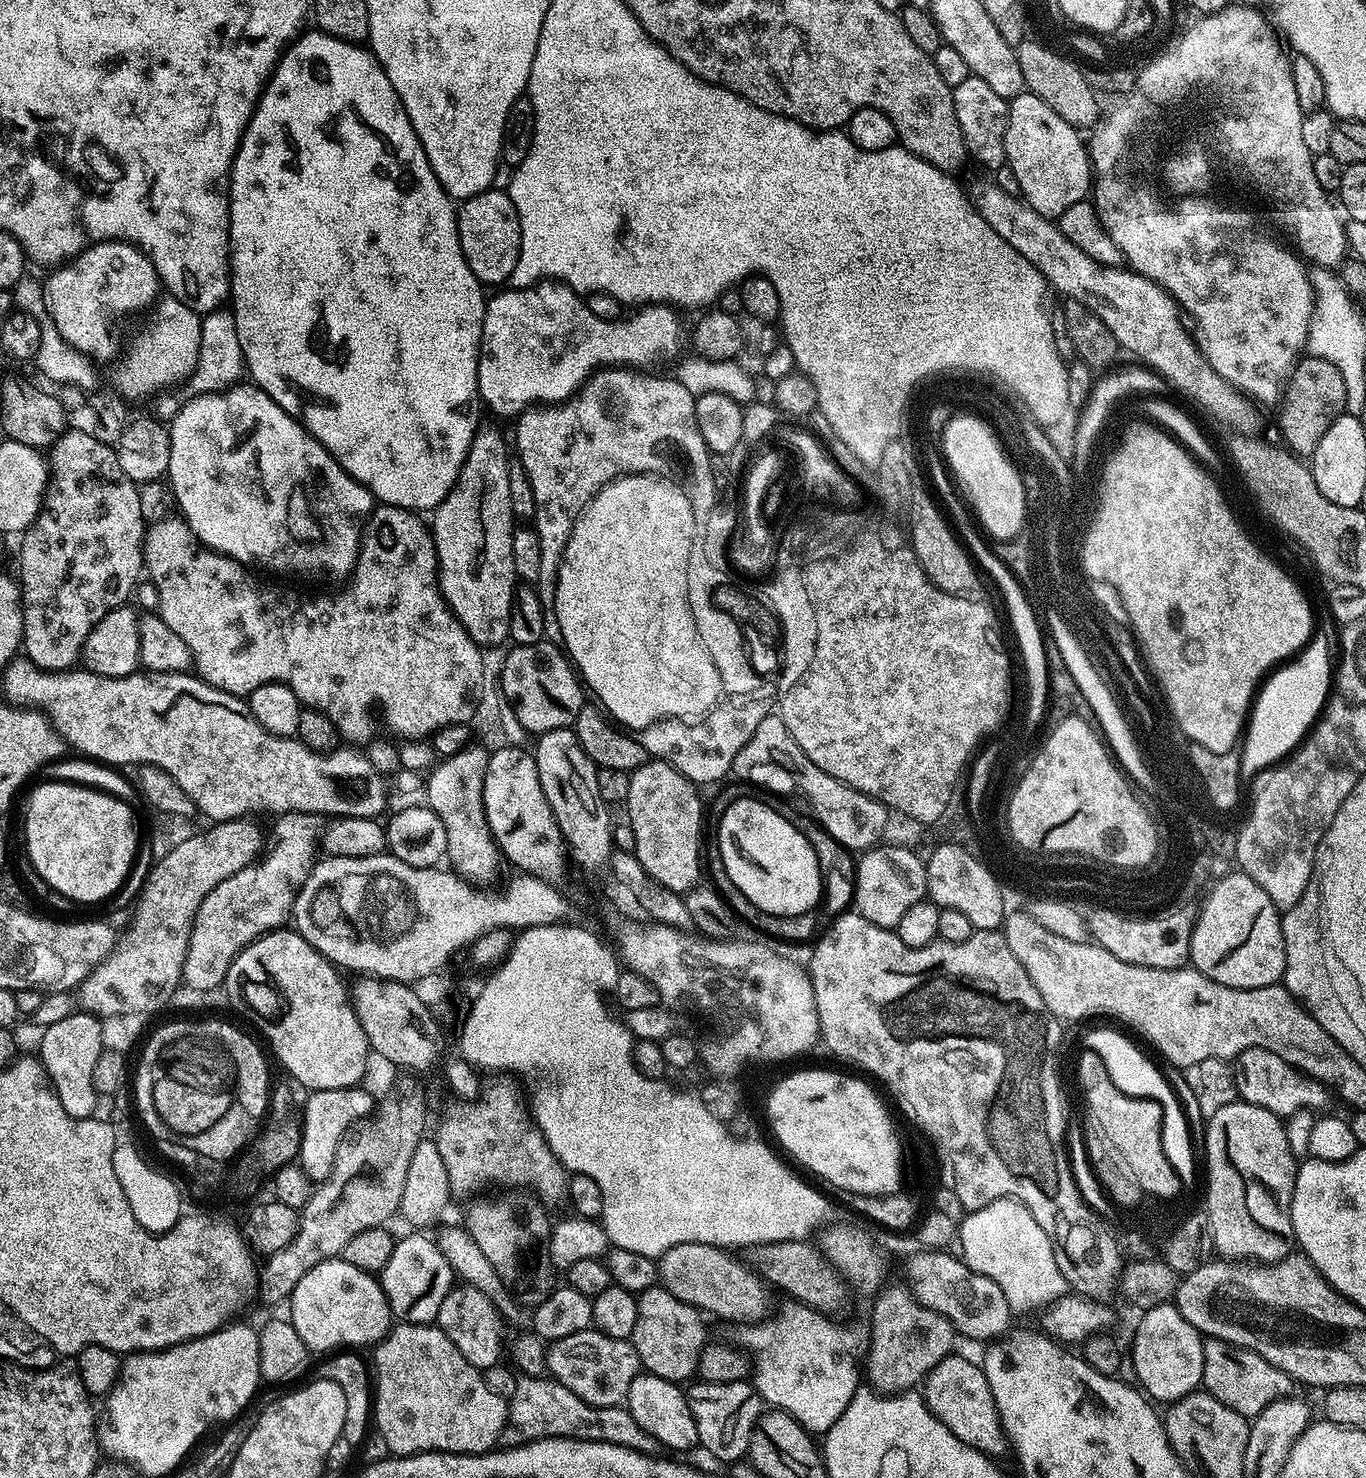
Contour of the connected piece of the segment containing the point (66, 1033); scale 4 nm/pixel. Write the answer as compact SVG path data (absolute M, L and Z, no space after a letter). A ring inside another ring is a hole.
M76 1010L62 1021L45 1027L42 1034L44 1037L40 1040L38 1059L44 1065L48 1081L52 1083L52 1088L58 1094L58 1102L62 1102L62 1110L66 1110L68 1116L73 1116L79 1120L89 1119L95 1113L92 1111L95 1110L96 1102L98 1102L98 1095L94 1088L94 1068L98 1063L98 1058L106 1052L102 1038L101 1021L91 1012Z

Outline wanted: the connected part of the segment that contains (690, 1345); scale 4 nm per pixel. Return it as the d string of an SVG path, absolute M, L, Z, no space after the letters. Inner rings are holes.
M663 1286L647 1288L638 1296L638 1322L634 1322L631 1341L647 1375L677 1382L691 1381L700 1371L704 1345L710 1336L704 1329L705 1317L700 1309L674 1298Z

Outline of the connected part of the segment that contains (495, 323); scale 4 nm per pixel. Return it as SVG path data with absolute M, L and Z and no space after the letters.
M537 282L531 288L509 287L507 291L498 293L493 300L491 297L484 305L484 329L480 339L480 365L476 375L476 391L479 399L482 404L484 400L485 406L496 416L516 418L529 406L555 406L563 401L570 400L584 387L590 376L601 371L605 366L627 366L632 370L648 370L651 369L648 368L651 364L664 364L667 360L672 360L679 354L680 339L683 336L685 339L686 336L686 330L684 334L684 328L680 325L681 313L675 307L667 304L646 304L629 311L632 313L628 317L625 315L623 318L604 320L597 314L592 313L578 293L563 282Z

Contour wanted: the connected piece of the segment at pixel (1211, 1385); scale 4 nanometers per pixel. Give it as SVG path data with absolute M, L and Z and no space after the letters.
M1205 1339L1203 1391L1209 1392L1222 1406L1230 1406L1238 1414L1254 1418L1270 1402L1280 1400L1293 1391L1294 1382L1278 1366L1266 1362L1257 1352L1249 1348L1239 1348L1225 1340Z

